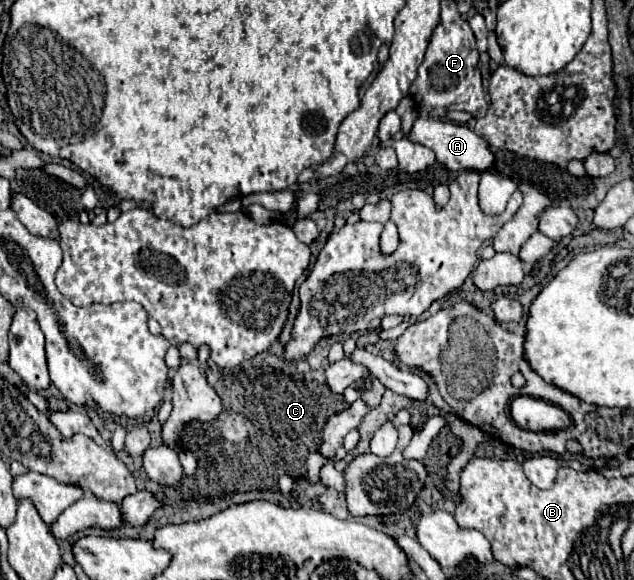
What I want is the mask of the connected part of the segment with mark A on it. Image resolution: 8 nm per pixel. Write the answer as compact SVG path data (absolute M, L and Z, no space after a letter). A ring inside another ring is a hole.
M417 118L409 138L413 142L419 142L419 144L431 148L437 154L437 162L445 164L449 170L485 172L495 162L495 156L489 150L489 144L481 136L477 136L469 126L463 126L463 124L453 124L453 122L445 122L445 120L441 122L441 120L433 120L433 118Z

